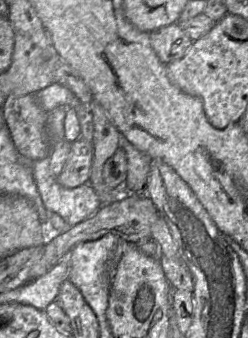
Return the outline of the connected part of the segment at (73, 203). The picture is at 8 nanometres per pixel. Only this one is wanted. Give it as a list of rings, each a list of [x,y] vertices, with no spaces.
[[[49,158],[32,162],[33,178],[46,210],[58,214],[69,227],[92,216],[102,203],[89,184],[64,188],[49,169]]]

